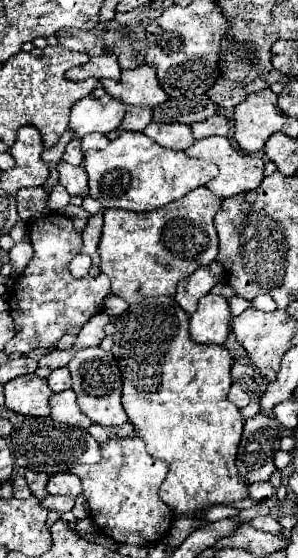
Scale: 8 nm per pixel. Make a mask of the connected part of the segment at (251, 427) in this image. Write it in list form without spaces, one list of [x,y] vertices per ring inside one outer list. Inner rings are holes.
[[[256,413],[244,421],[244,433],[236,459],[242,481],[268,481],[276,471],[274,455],[280,449],[280,429],[282,423],[264,413]]]

